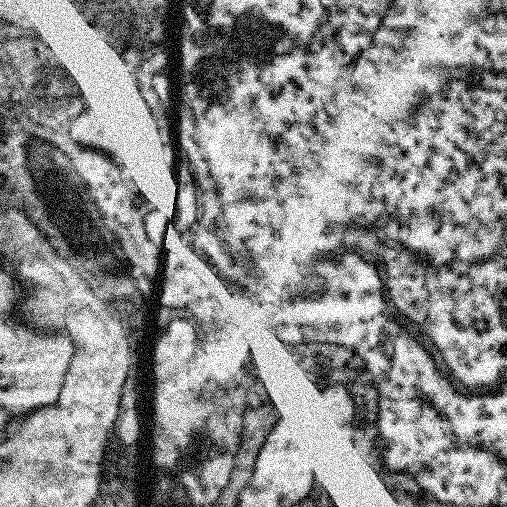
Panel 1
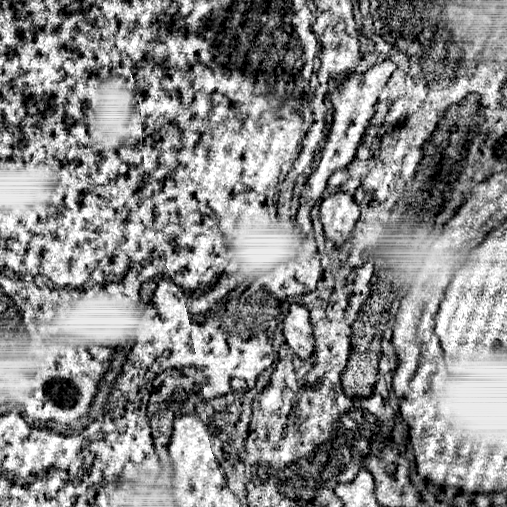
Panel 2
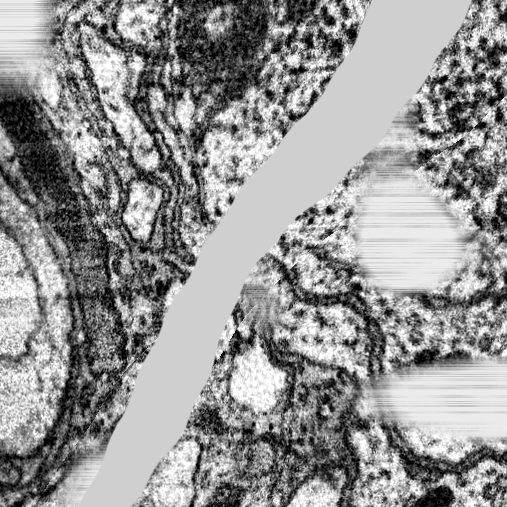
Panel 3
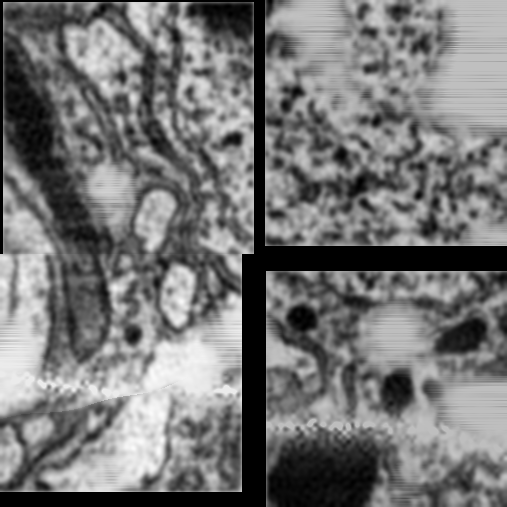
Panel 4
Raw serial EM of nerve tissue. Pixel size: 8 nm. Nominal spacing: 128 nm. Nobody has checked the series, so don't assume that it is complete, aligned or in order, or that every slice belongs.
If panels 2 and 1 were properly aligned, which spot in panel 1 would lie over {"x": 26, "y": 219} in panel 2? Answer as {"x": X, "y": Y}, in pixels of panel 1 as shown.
{"x": 501, "y": 195}

